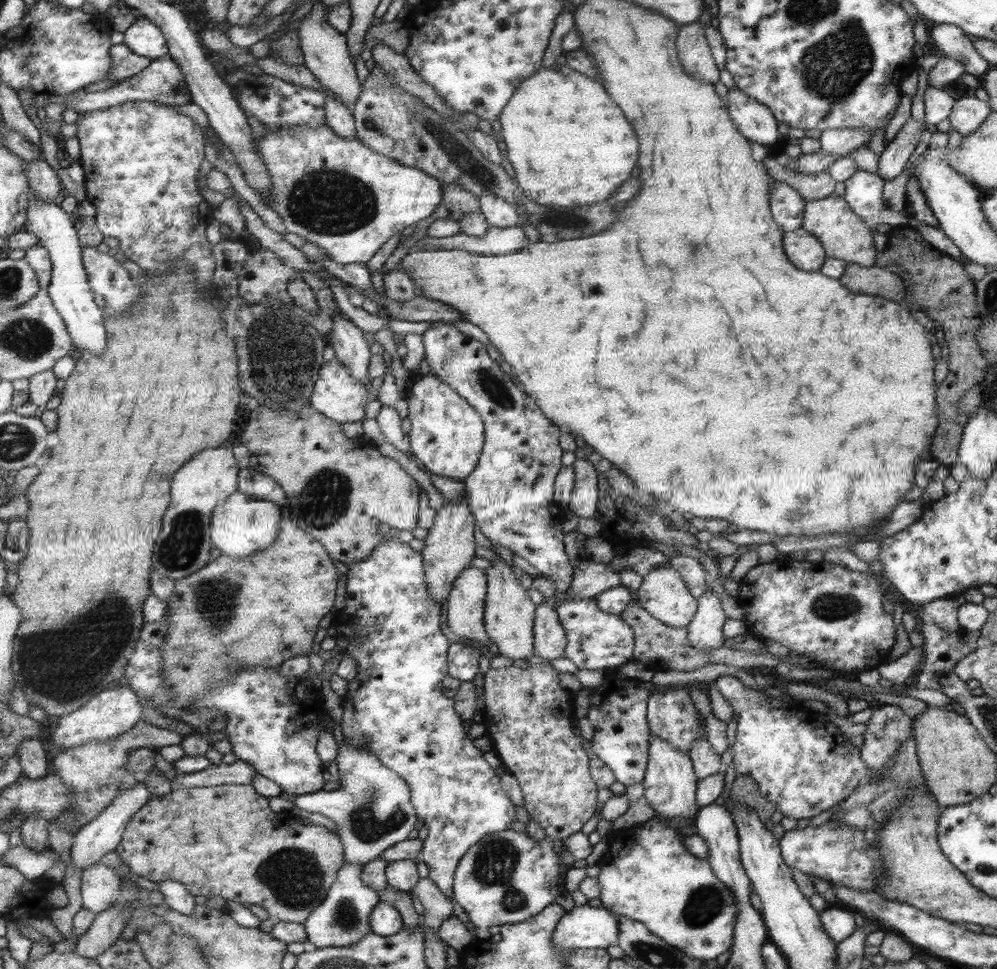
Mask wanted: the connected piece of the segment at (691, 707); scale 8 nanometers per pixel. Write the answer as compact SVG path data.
M656 688L650 696L649 722L650 730L656 738L662 738L676 750L690 756L690 750L698 738L706 738L705 722L696 710L695 704L690 697L692 688L686 689L662 689Z

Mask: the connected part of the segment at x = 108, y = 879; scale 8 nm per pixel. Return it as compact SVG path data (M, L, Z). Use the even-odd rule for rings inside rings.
M104 862L88 867L82 877L84 908L98 914L110 909L122 883L119 872Z

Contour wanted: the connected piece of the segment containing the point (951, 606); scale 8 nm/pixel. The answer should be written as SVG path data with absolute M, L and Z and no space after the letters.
M956 596L937 598L936 601L929 602L923 606L918 618L930 621L945 631L957 633L958 629L962 629L957 619L958 607Z

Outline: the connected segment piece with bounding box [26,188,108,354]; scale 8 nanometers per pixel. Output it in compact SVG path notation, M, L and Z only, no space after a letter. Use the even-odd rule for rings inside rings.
M31 188L26 231L38 236L42 244L51 252L55 268L54 280L48 289L69 326L70 334L73 334L76 354L84 349L102 354L108 346L108 328L104 322L104 308L98 304L97 294L90 281L85 266L82 236L74 226L72 214L68 214L62 206L55 204L55 200L54 203L50 203L50 200L40 199Z

